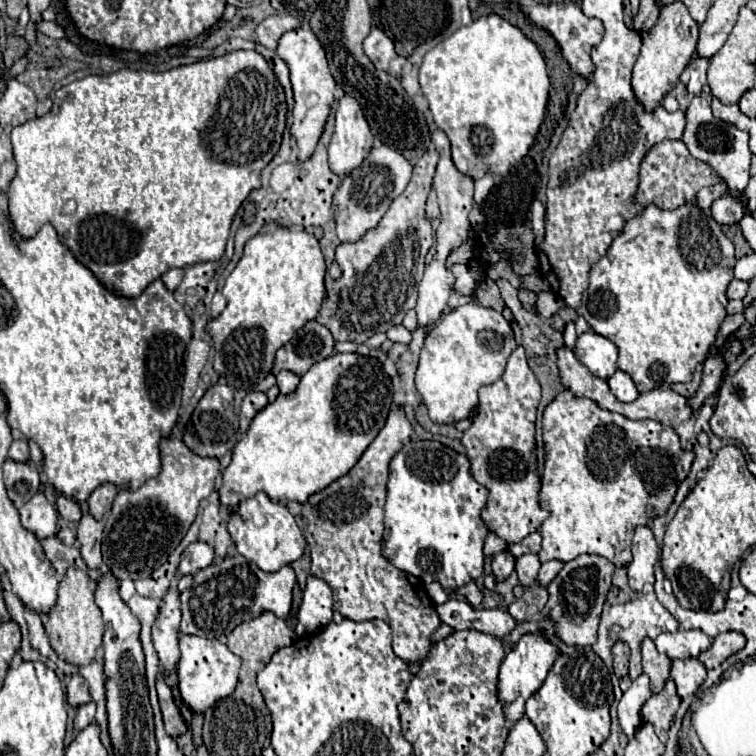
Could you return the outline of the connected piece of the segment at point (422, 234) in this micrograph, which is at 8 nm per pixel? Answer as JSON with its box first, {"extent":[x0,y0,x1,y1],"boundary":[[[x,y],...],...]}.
{"extent":[318,150,438,342],"boundary":[[[426,150],[416,162],[414,174],[406,190],[392,200],[380,224],[368,230],[358,242],[340,244],[336,248],[336,262],[340,264],[342,278],[334,282],[332,292],[324,298],[318,322],[324,324],[336,342],[366,342],[378,332],[388,332],[400,324],[404,314],[414,308],[418,298],[418,284],[424,274],[424,258],[434,244],[434,230],[424,214],[424,204],[432,186],[432,176],[438,164],[438,152]]]}

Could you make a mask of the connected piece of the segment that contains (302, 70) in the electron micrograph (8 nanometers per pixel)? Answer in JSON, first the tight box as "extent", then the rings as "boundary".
{"extent":[276,26,336,162],"boundary":[[[308,26],[296,28],[294,32],[286,32],[280,38],[280,44],[276,48],[276,56],[282,58],[290,68],[290,82],[292,82],[292,90],[294,90],[290,136],[296,140],[298,160],[304,162],[314,154],[316,144],[322,136],[330,108],[334,104],[336,82],[328,70],[328,60],[326,60],[324,48],[318,44],[318,38],[314,36],[314,32]]]}

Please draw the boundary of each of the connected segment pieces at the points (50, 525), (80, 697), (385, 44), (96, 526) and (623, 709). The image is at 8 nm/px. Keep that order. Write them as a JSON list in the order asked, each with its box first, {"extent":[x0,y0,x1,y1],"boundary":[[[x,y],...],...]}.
[{"extent":[18,492,58,540],"boundary":[[[38,492],[18,512],[20,512],[22,526],[28,532],[32,532],[38,540],[44,540],[44,538],[50,538],[56,534],[58,512],[56,512],[54,504],[48,502],[48,498],[42,492]]]},{"extent":[66,674,92,706],"boundary":[[[74,674],[66,686],[66,698],[70,706],[82,706],[88,704],[92,698],[88,694],[88,684],[80,674]]]},{"extent":[364,28,396,72],"boundary":[[[382,28],[370,30],[370,34],[364,40],[364,52],[374,62],[374,66],[384,72],[390,68],[390,62],[396,58],[394,42],[386,36],[386,32]]]},{"extent":[76,514,104,570],"boundary":[[[84,514],[76,526],[76,540],[80,542],[80,554],[90,570],[98,570],[102,566],[102,554],[100,554],[102,524],[104,522],[94,520],[90,514]]]},{"extent":[618,676,652,738],"boundary":[[[638,676],[632,680],[630,688],[624,692],[620,704],[618,704],[618,720],[624,730],[624,734],[630,738],[636,734],[636,730],[642,726],[642,706],[652,696],[648,686],[648,676]]]}]

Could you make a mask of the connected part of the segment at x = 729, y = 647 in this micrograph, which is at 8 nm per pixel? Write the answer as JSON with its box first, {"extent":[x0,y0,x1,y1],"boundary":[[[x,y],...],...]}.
{"extent":[700,632,746,668],"boundary":[[[722,632],[714,638],[712,646],[700,654],[700,660],[704,662],[706,668],[716,668],[720,666],[728,656],[740,652],[746,644],[746,638],[740,632]]]}

